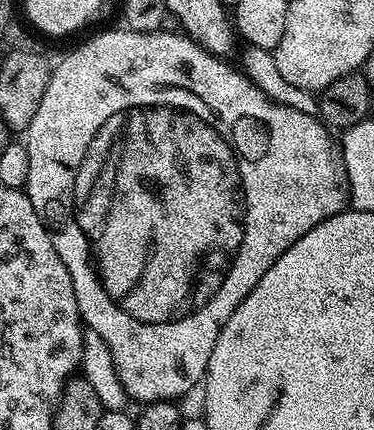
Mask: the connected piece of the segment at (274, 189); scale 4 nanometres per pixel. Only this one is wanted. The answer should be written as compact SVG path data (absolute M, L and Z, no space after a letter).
M127 27L108 29L105 33L100 33L97 37L90 38L85 45L78 46L73 53L66 54L61 59L60 66L56 65L51 70L51 77L45 94L42 95L41 105L38 107L37 114L34 115L33 121L28 124L26 130L26 144L30 151L30 179L28 180L26 192L30 203L34 203L34 211L38 211L38 215L44 220L45 225L48 226L48 232L52 235L54 251L58 255L58 259L62 259L62 263L66 263L66 271L70 271L70 283L74 283L74 299L78 303L81 322L87 328L98 331L98 335L102 335L102 343L106 343L106 347L110 347L110 355L114 361L120 386L124 388L125 398L132 400L133 397L134 400L140 401L139 403L176 401L180 399L183 393L190 392L195 385L197 388L203 382L204 372L208 369L210 351L214 351L214 343L218 343L218 335L222 331L222 327L226 327L226 319L230 319L230 315L234 315L238 303L242 303L242 299L246 299L246 295L250 295L250 291L254 291L258 279L262 279L262 275L266 275L266 271L270 271L270 267L274 267L277 259L295 241L302 239L302 235L306 235L306 231L318 227L318 223L322 223L326 219L344 212L350 201L348 195L348 176L346 175L341 146L337 142L336 145L332 142L333 134L328 126L320 120L319 116L304 114L293 106L286 106L280 102L272 101L235 64L234 66L227 65L224 62L227 60L223 56L209 53L207 49L202 48L197 41L192 40L191 37L183 32L166 32L139 33Z

